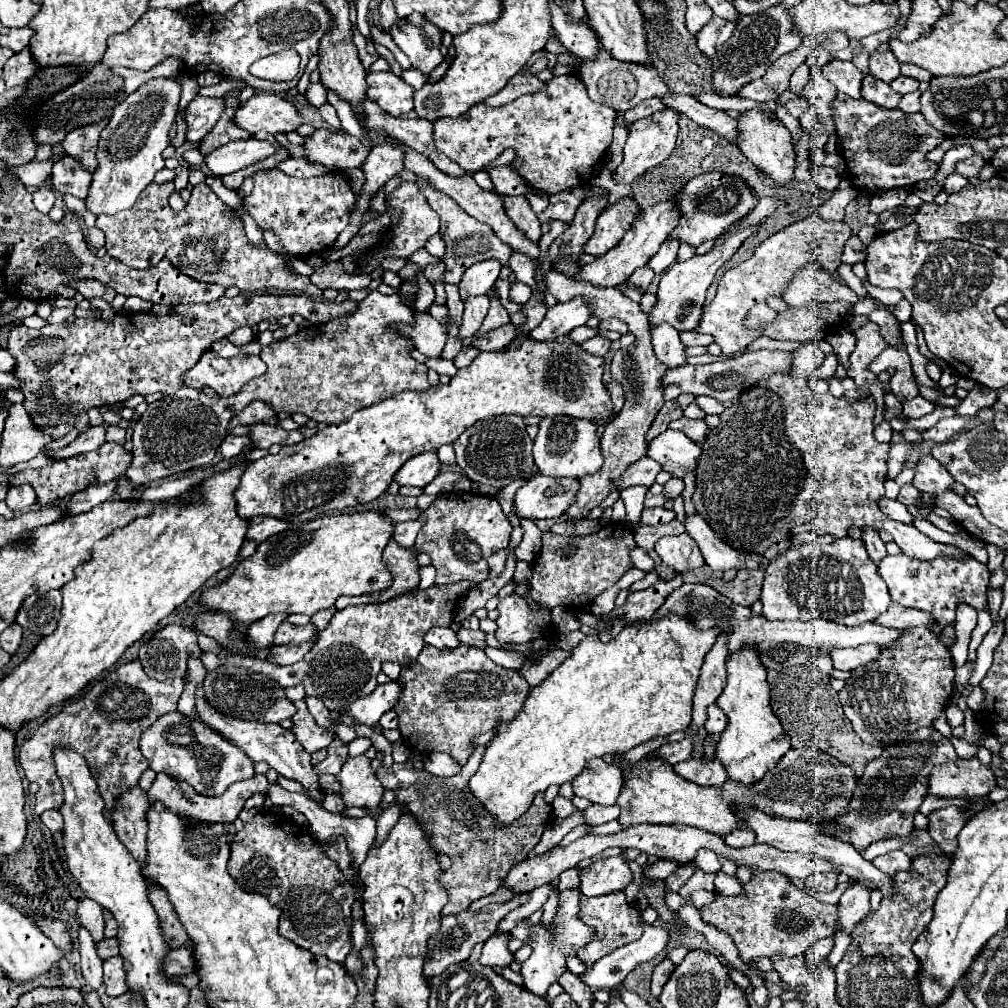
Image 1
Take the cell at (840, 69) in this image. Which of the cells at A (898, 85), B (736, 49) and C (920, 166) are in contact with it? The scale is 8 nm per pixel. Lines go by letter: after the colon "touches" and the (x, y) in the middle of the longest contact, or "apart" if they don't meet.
A: apart
B: apart
C: touches (848, 96)

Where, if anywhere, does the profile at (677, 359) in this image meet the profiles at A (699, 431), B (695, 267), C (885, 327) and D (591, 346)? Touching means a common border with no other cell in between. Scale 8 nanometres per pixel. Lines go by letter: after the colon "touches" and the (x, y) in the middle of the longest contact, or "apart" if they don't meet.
A: apart
B: touches (667, 324)
C: apart
D: apart

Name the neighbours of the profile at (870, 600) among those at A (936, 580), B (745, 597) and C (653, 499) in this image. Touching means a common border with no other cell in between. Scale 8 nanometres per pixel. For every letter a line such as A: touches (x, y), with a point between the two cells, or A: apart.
A: touches (885, 582)
B: touches (761, 585)
C: apart

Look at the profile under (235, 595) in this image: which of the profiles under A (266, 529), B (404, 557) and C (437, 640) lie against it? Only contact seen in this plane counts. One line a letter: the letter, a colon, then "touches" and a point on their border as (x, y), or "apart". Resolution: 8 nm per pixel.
A: touches (274, 534)
B: touches (375, 591)
C: apart

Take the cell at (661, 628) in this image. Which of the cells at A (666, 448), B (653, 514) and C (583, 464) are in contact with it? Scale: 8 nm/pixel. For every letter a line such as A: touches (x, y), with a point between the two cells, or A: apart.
A: apart
B: apart
C: apart

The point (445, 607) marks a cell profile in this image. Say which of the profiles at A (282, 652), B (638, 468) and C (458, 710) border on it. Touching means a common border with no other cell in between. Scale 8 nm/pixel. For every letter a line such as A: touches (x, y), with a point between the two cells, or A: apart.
A: touches (297, 661)
B: apart
C: touches (416, 656)

